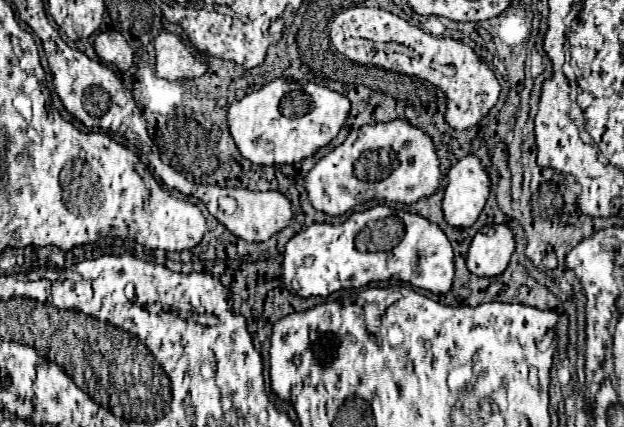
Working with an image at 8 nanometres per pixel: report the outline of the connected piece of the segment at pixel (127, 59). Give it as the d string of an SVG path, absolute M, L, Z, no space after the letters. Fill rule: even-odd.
M118 31L100 33L94 41L94 49L102 61L116 65L120 71L128 71L132 67L132 47Z

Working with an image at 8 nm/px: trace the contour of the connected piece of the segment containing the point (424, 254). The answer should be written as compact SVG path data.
M376 205L362 213L352 213L342 225L328 225L328 223L314 223L304 231L296 233L284 251L282 261L281 281L284 287L298 297L328 297L340 289L358 289L372 281L386 281L398 279L410 283L420 289L428 289L432 293L446 293L452 287L454 277L454 253L452 245L442 233L442 229L428 219L408 213L396 211L388 205Z

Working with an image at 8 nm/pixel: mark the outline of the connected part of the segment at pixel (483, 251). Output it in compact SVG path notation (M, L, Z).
M484 225L472 239L466 267L478 277L500 275L514 253L514 235L508 225Z

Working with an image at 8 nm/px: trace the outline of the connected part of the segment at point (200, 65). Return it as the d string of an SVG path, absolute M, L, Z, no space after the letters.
M162 31L154 43L156 49L156 75L168 81L194 79L208 71L204 57L196 55L180 35Z

